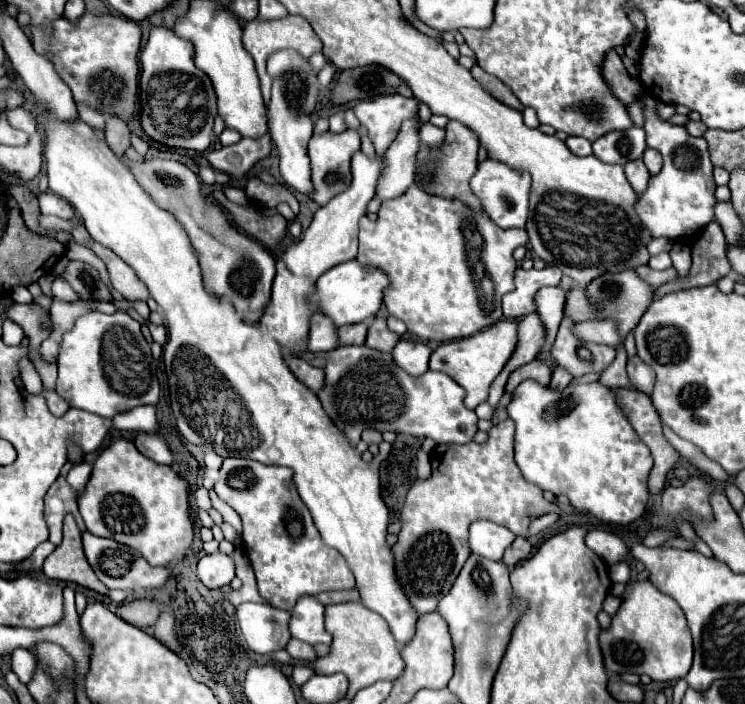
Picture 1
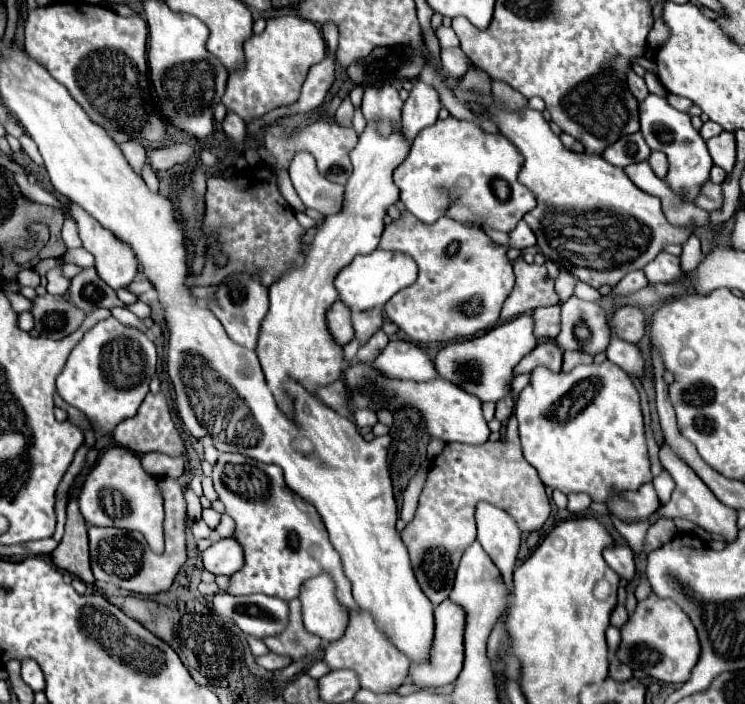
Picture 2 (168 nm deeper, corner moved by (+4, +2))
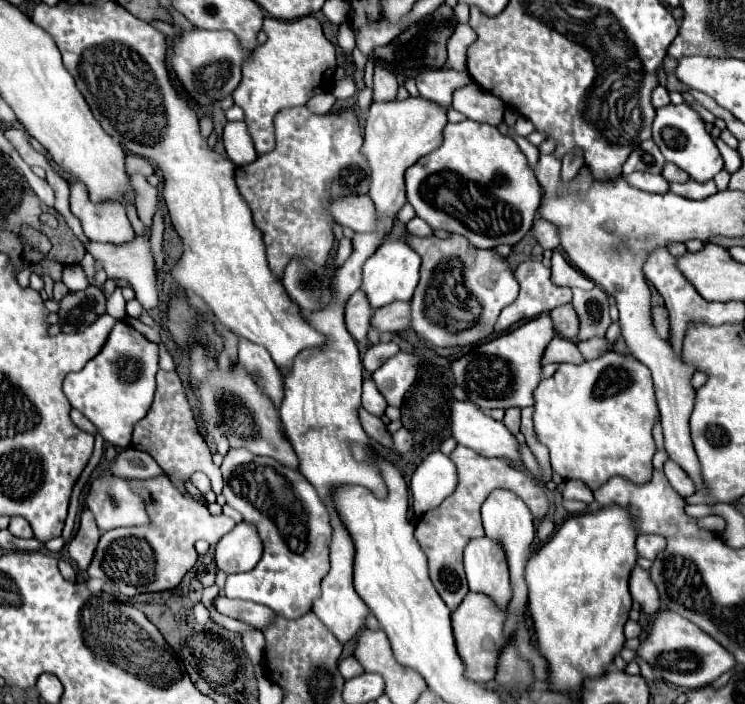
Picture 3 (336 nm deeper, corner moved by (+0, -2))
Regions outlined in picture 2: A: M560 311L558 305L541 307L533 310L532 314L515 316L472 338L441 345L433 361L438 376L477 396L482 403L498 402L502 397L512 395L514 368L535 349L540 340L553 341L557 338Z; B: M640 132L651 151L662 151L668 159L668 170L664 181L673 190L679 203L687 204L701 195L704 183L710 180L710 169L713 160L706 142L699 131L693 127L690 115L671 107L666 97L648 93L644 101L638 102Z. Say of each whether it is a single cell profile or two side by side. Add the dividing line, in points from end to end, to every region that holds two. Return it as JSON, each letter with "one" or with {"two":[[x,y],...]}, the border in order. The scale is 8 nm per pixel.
{"A":{"two":[[532,314],[532,332],[539,340]]},"B":"one"}

